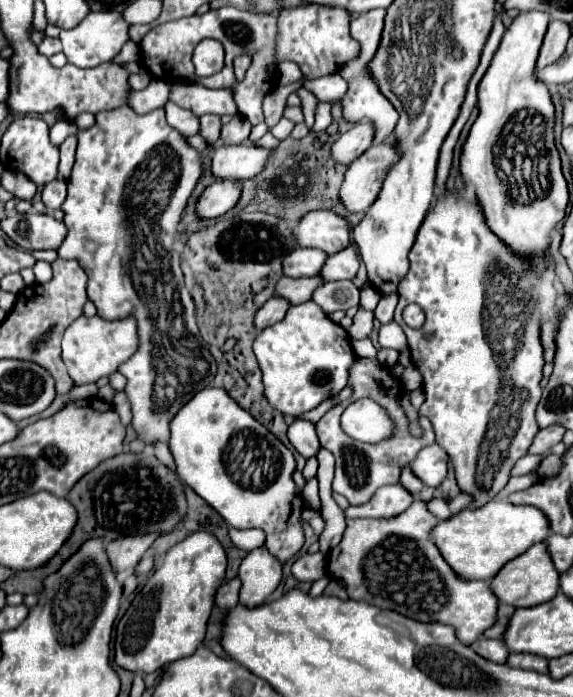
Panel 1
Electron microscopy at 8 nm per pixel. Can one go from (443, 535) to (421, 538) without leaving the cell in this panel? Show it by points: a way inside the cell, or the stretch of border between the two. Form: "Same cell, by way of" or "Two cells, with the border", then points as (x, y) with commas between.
Two cells, with the border (439, 521), (432, 530), (432, 538), (438, 550), (442, 553), (444, 560), (450, 565), (450, 568), (457, 575), (465, 579), (491, 581)

